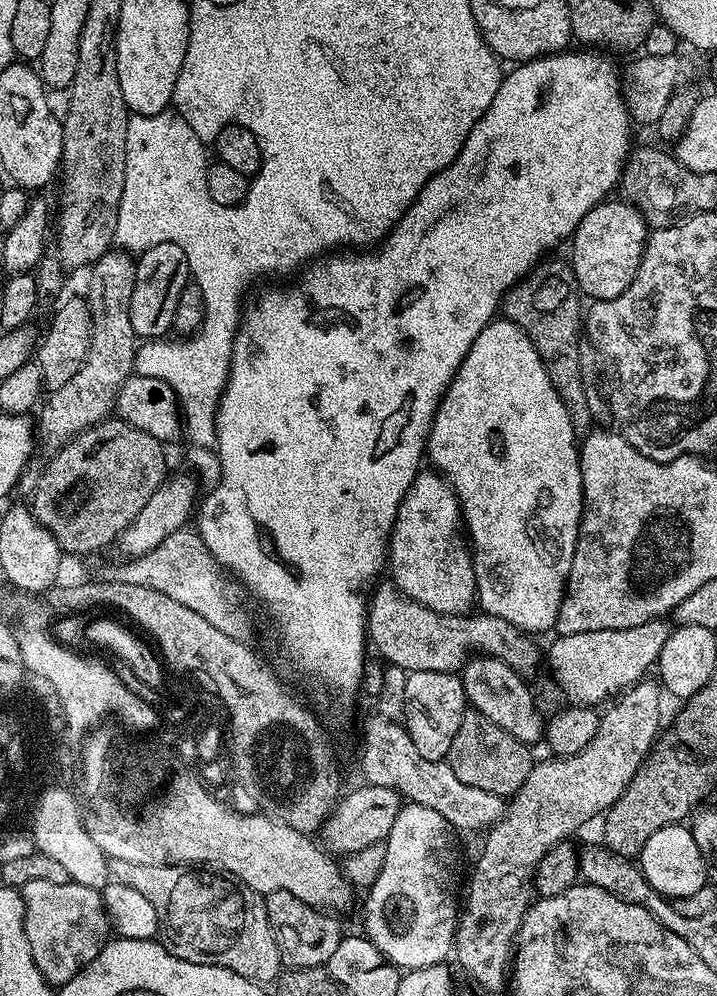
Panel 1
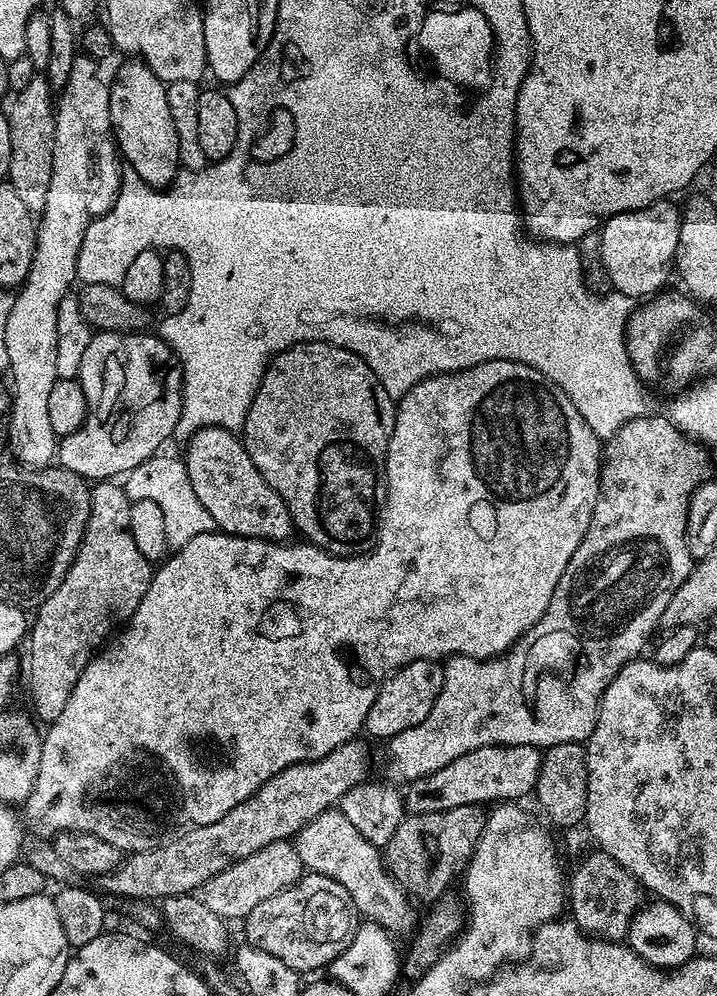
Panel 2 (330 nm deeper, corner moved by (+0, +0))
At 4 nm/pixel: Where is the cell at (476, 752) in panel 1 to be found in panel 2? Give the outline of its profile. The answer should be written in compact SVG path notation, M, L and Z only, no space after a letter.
M478 804L454 806L454 810L434 814L413 812L405 815L398 830L394 830L394 838L390 838L382 852L388 871L409 897L425 902L436 900L443 892L449 891L451 884L448 883L456 867L458 872L461 866L471 860L472 851L484 833L485 819L485 809Z

